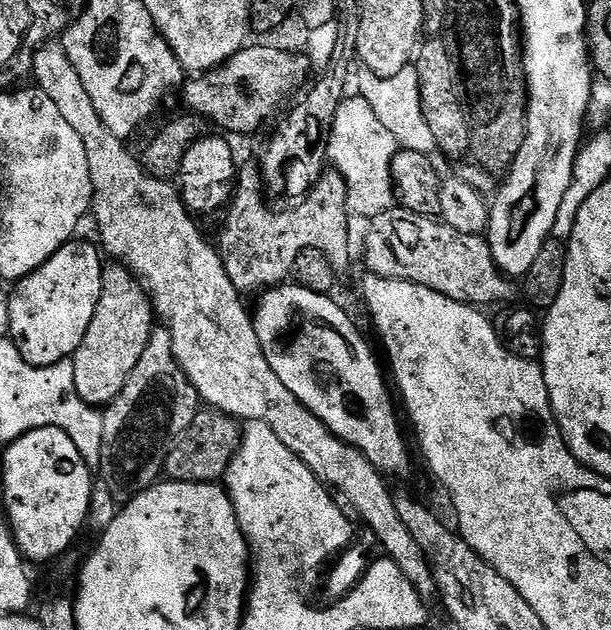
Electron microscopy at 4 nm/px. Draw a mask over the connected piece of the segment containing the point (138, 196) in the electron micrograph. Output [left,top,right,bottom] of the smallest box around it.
[30,42,436,598]

